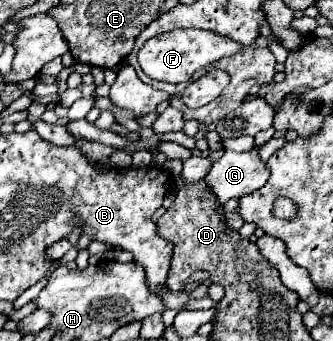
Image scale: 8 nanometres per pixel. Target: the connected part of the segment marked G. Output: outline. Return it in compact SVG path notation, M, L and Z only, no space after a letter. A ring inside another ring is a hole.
M258 148L248 152L226 150L222 158L214 160L206 182L220 200L220 204L230 198L242 198L254 190L260 190L270 176L268 166L260 160Z

